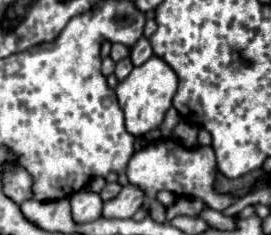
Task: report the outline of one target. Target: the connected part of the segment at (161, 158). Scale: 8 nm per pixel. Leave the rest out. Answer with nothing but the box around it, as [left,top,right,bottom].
[125,138,237,212]

